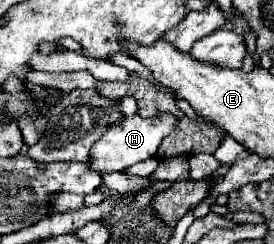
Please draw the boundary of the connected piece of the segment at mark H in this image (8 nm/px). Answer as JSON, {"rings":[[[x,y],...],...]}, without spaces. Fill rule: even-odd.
{"rings":[[[138,114],[126,116],[120,124],[112,126],[90,150],[90,164],[92,170],[96,172],[114,172],[114,170],[124,170],[136,162],[142,162],[158,152],[160,142],[176,130],[176,116],[174,114],[158,114],[154,118],[142,118]]]}

